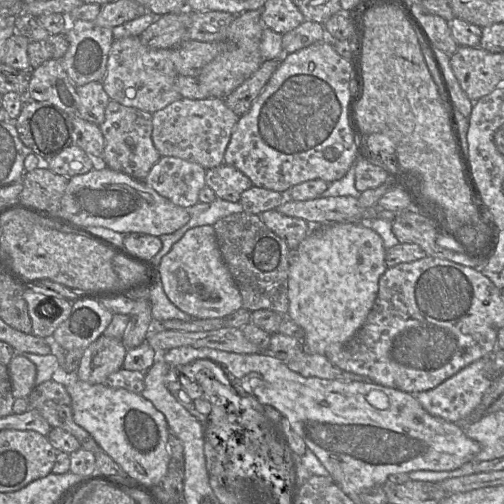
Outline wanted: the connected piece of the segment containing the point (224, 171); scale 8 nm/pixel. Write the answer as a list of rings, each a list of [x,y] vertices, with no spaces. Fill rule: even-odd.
[[[225,163],[206,170],[205,184],[215,192],[217,198],[230,202],[240,201],[241,193],[253,185],[251,180],[245,174],[235,167]]]

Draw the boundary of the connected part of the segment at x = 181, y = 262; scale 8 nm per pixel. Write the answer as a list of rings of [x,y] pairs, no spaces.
[[[211,225],[187,230],[162,257],[157,271],[169,300],[194,319],[225,318],[242,307],[240,292],[221,256]]]

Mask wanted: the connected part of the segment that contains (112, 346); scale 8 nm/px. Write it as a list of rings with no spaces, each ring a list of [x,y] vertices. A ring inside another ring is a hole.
[[[102,334],[83,351],[77,372],[79,380],[104,384],[110,374],[122,368],[126,351],[122,339]]]

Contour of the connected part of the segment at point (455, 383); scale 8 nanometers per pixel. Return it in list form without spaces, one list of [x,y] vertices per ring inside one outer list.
[[[483,357],[469,364],[435,388],[415,394],[416,399],[430,415],[457,423],[467,417],[479,405],[493,382],[487,376],[487,362],[488,357]]]

